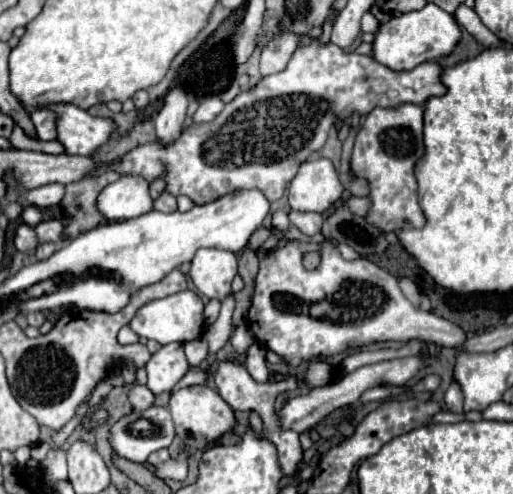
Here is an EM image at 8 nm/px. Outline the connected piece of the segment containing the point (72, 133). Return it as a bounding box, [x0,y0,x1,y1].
[37,104,115,156]

